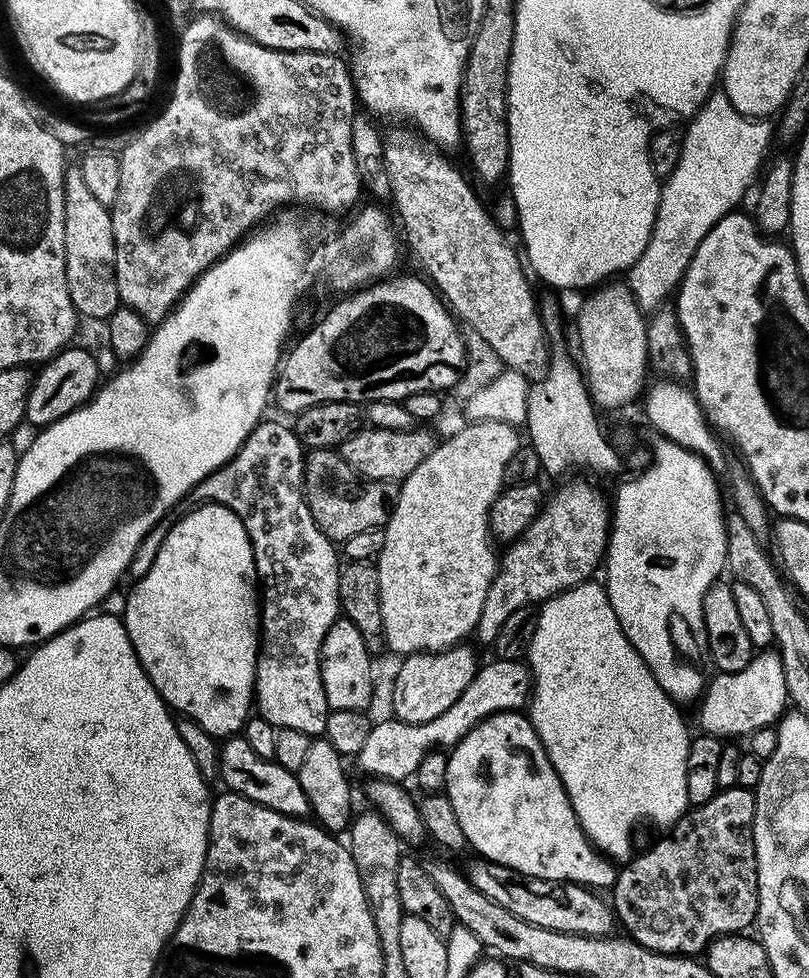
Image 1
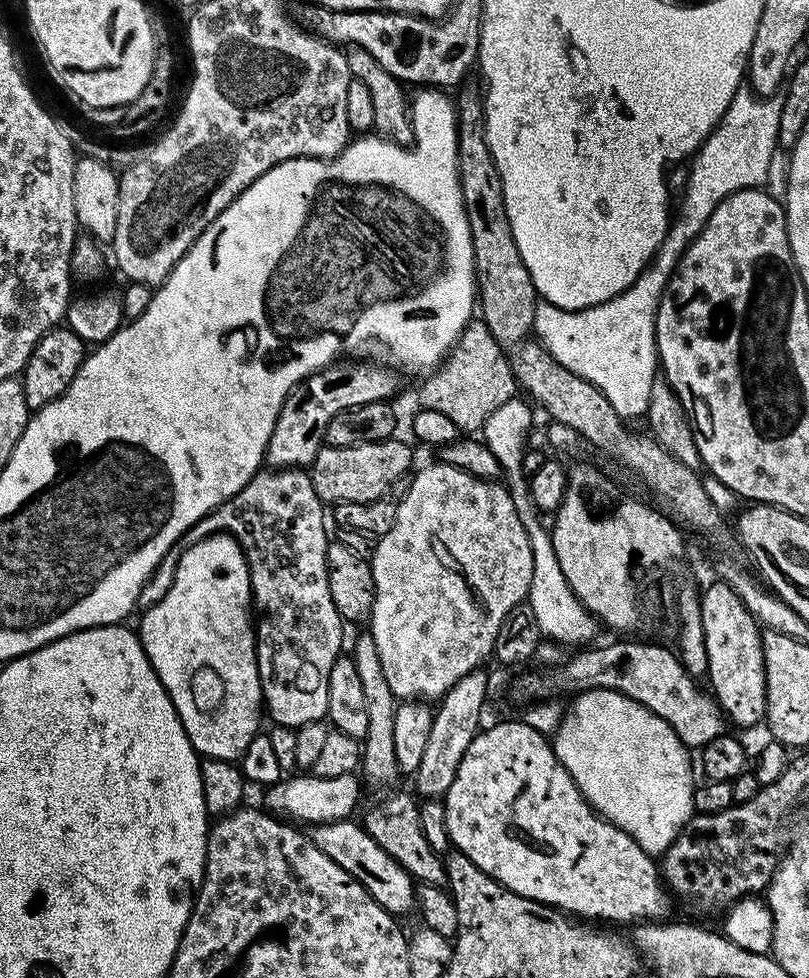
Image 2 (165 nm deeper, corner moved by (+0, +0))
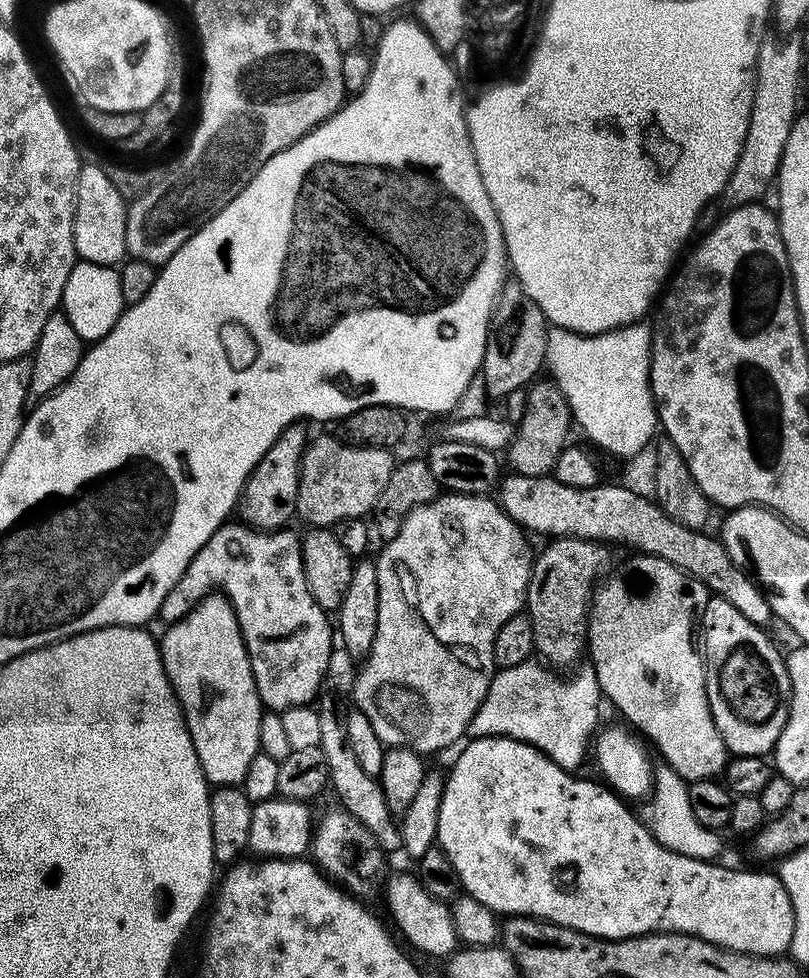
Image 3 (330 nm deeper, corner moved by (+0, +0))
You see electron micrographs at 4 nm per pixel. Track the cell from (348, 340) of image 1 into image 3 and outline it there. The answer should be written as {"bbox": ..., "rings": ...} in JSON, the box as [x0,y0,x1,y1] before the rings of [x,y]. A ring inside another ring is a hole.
{"bbox":[239,422,306,530],"rings":[[[297,422],[292,424],[286,431],[276,439],[274,446],[270,446],[270,450],[266,450],[266,454],[262,454],[262,458],[258,462],[258,466],[254,466],[252,475],[248,481],[244,483],[244,490],[240,493],[239,511],[244,511],[246,523],[249,528],[257,530],[280,530],[285,527],[284,524],[288,519],[296,516],[296,499],[298,498],[298,478],[300,477],[300,463],[302,462],[302,454],[306,447],[306,435],[304,436],[303,423]]]}

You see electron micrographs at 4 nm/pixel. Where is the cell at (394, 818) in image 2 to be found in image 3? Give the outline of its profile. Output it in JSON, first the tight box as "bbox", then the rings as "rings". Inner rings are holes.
{"bbox":[316,694,402,853],"rings":[[[327,694],[321,695],[316,708],[319,722],[322,726],[322,738],[320,739],[320,749],[322,754],[326,754],[326,766],[328,767],[328,783],[331,791],[336,791],[339,807],[343,811],[349,812],[356,821],[379,842],[385,853],[399,853],[402,845],[400,842],[400,826],[397,817],[386,806],[386,798],[382,794],[382,786],[377,777],[366,774],[362,766],[358,766],[358,758],[354,758],[354,750],[350,750],[350,738],[346,738],[346,726],[344,716],[340,708],[336,705],[336,700]]]}

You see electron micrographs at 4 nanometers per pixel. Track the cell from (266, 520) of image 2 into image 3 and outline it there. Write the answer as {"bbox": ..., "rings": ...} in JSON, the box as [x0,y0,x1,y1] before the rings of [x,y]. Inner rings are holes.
{"bbox":[159,522,334,713],"rings":[[[226,522],[222,525],[208,539],[206,546],[202,546],[202,550],[194,554],[182,578],[178,578],[170,594],[162,598],[159,619],[164,619],[165,625],[177,624],[180,620],[185,620],[190,610],[201,604],[205,596],[211,596],[219,590],[232,604],[234,614],[238,618],[238,626],[244,635],[244,645],[250,658],[261,705],[279,713],[294,706],[311,705],[321,695],[320,683],[323,682],[324,675],[328,672],[328,663],[332,660],[334,628],[333,625],[332,628],[328,625],[329,613],[320,608],[318,602],[314,602],[306,586],[300,536],[288,532],[289,530],[257,530],[249,528],[244,522],[232,523]]]}

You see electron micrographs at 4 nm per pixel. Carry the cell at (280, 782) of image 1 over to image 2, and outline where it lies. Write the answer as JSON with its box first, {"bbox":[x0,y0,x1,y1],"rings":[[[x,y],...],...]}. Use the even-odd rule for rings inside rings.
{"bbox":[306,818,416,918],"rings":[[[349,818],[336,820],[333,824],[317,824],[307,829],[306,835],[314,842],[314,846],[318,846],[318,850],[322,850],[322,854],[326,854],[326,858],[338,862],[338,866],[342,866],[342,870],[346,870],[350,878],[358,881],[370,894],[370,898],[378,902],[378,906],[397,918],[403,917],[403,912],[413,911],[416,903],[416,884],[411,874],[398,866],[398,862],[394,862],[394,858],[390,858],[390,854],[386,854],[386,850],[382,850],[378,842],[374,842],[363,823],[356,821],[355,824],[354,821],[355,819]]]}

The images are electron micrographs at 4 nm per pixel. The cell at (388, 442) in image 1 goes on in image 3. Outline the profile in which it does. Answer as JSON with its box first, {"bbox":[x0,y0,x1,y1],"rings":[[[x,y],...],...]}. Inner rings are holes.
{"bbox":[296,436,396,528],"rings":[[[332,436],[309,439],[300,463],[296,516],[314,528],[332,528],[343,520],[367,517],[396,468],[392,455],[386,448],[357,448]]]}

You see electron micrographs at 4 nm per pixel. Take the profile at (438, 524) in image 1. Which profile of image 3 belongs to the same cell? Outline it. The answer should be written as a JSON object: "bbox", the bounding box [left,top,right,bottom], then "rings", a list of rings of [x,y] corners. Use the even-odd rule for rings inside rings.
{"bbox":[352,492,533,754],"rings":[[[448,492],[437,495],[428,504],[419,504],[402,522],[398,534],[393,540],[383,545],[380,556],[375,557],[378,570],[378,634],[374,634],[374,646],[369,656],[364,657],[356,672],[356,681],[352,684],[352,700],[355,711],[366,714],[370,718],[370,726],[374,726],[374,734],[388,748],[408,748],[412,752],[429,754],[440,752],[451,744],[459,745],[465,739],[470,718],[478,710],[482,698],[486,698],[486,690],[498,669],[494,662],[494,638],[498,630],[502,630],[502,622],[512,616],[521,615],[528,599],[528,583],[532,573],[533,557],[528,556],[528,548],[524,545],[525,533],[520,525],[511,520],[495,499],[487,495],[471,496],[461,492]]]}

